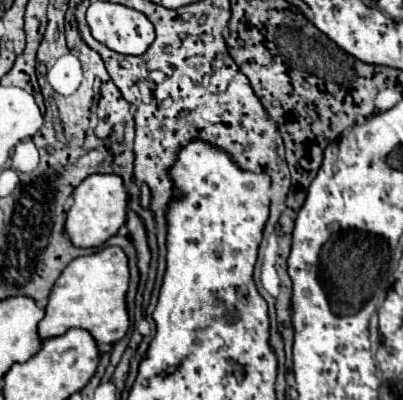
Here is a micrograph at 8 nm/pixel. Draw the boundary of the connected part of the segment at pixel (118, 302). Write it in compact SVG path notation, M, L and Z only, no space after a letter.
M104 247L88 257L74 259L54 283L54 291L46 303L46 315L38 325L40 337L50 339L64 335L72 327L80 327L90 331L100 345L120 341L130 327L126 309L128 283L128 257L120 247Z

